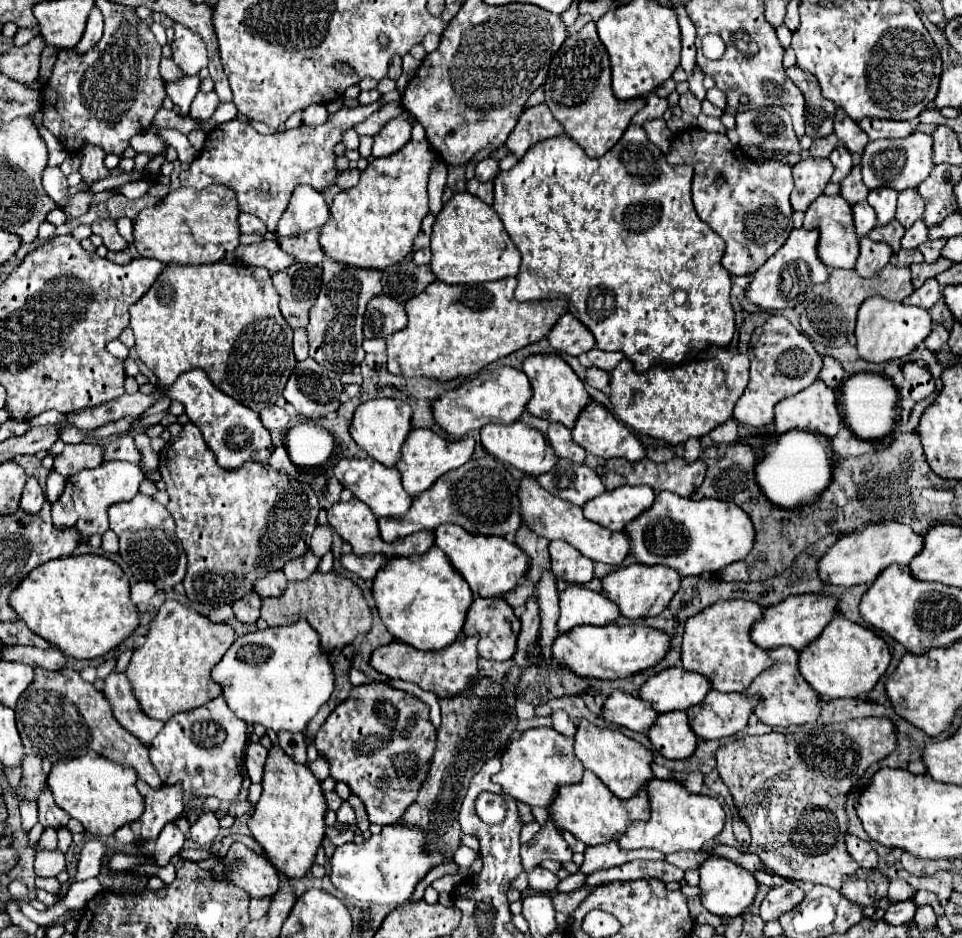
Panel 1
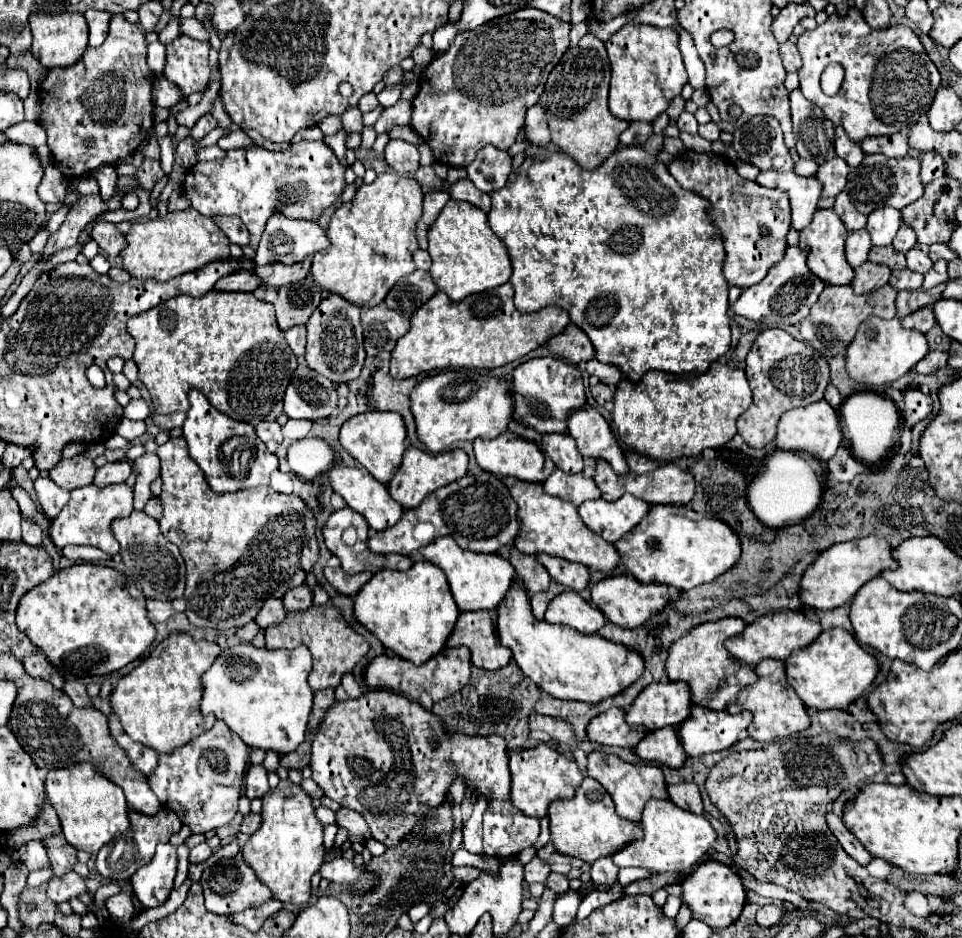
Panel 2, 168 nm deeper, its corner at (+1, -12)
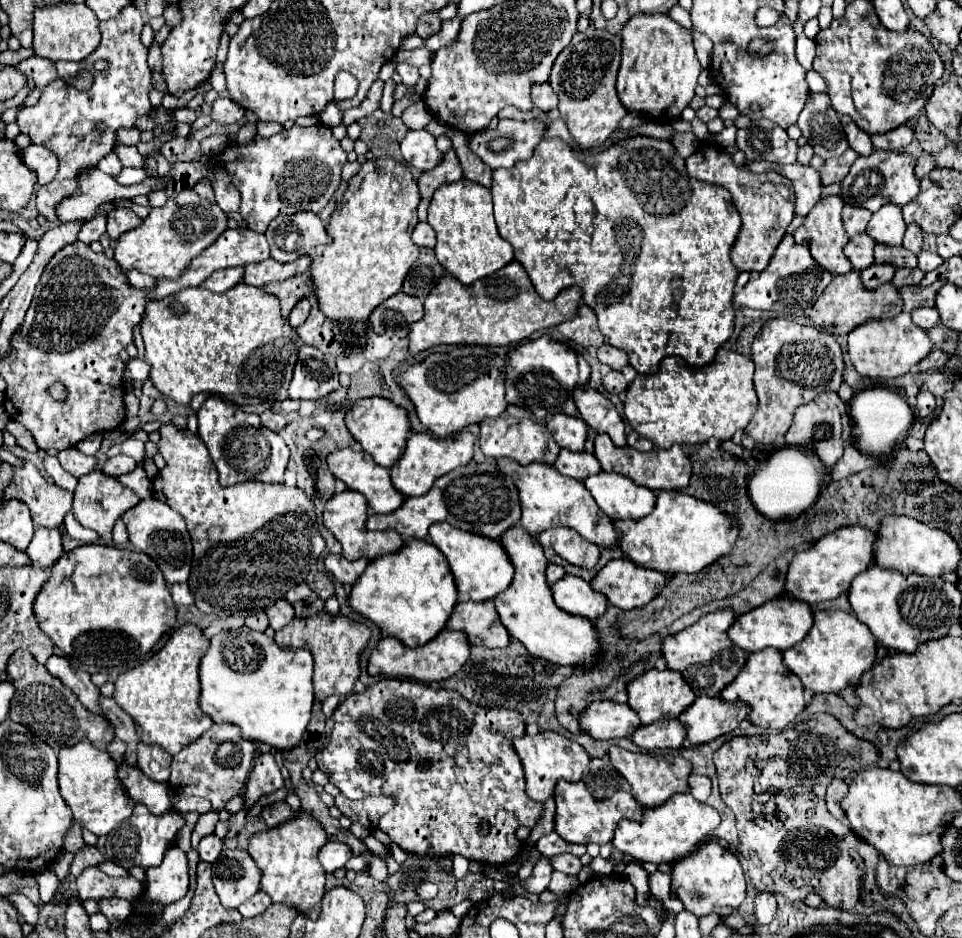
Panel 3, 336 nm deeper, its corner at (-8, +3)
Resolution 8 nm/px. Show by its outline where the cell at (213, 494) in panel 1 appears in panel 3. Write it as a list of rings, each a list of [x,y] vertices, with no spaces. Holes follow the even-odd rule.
[[[164,424],[160,428],[160,454],[166,460],[166,468],[152,480],[152,494],[174,508],[186,522],[188,534],[194,544],[194,560],[188,586],[196,598],[196,606],[206,614],[230,616],[238,612],[264,610],[282,598],[294,584],[300,584],[312,572],[312,566],[326,548],[316,522],[314,502],[304,490],[286,484],[262,484],[242,482],[230,488],[222,488],[218,482],[216,466],[204,446],[204,442],[186,428]]]

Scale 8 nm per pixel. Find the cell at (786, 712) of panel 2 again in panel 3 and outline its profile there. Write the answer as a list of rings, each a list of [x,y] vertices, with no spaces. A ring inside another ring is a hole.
[[[764,648],[762,652],[750,654],[750,658],[748,658],[746,666],[740,670],[738,678],[728,688],[722,690],[720,698],[726,702],[734,702],[736,698],[746,702],[748,706],[752,706],[748,720],[754,726],[772,728],[772,730],[784,730],[806,708],[802,682],[798,680],[798,676],[790,674],[790,670],[786,668],[786,664],[782,660],[782,652],[778,652],[776,648]]]

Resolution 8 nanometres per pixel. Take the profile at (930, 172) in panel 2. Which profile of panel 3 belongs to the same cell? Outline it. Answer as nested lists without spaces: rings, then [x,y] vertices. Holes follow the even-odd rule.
[[[922,152],[922,156],[918,158],[918,164],[916,164],[916,176],[922,178],[930,170],[934,170],[934,156],[930,156],[928,152]]]

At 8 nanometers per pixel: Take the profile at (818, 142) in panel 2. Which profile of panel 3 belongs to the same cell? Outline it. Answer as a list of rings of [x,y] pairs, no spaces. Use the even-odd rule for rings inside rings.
[[[826,94],[808,96],[806,106],[798,118],[798,128],[814,152],[824,160],[836,158],[848,148],[840,118],[830,106],[830,98]]]

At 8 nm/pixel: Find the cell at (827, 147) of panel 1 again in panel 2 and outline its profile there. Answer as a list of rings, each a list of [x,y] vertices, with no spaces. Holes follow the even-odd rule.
[[[799,159],[799,161],[795,163],[795,173],[797,173],[797,175],[813,177],[815,171],[817,171],[817,163],[813,163],[813,161],[809,161],[809,159]]]

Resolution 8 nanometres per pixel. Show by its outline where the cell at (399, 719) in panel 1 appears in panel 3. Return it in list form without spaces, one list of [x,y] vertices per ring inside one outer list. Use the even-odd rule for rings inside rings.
[[[384,678],[374,684],[370,684],[364,692],[360,694],[350,694],[346,696],[338,708],[334,710],[330,722],[326,724],[326,744],[324,748],[316,754],[318,766],[328,774],[330,782],[340,788],[340,792],[348,798],[366,798],[366,796],[394,796],[396,798],[396,810],[390,810],[380,818],[380,828],[390,836],[392,842],[396,842],[402,850],[422,854],[422,852],[436,852],[436,854],[462,854],[468,860],[478,860],[486,864],[504,864],[512,860],[518,850],[520,850],[520,840],[514,836],[516,828],[526,827],[532,829],[538,824],[544,806],[538,804],[536,800],[530,800],[526,796],[526,780],[522,776],[522,762],[518,760],[518,754],[514,752],[512,738],[514,736],[524,736],[524,720],[522,714],[516,710],[496,710],[496,708],[480,708],[476,704],[470,704],[466,698],[462,698],[454,690],[432,690],[426,684],[420,682],[408,682],[408,680],[398,680],[398,678]],[[486,820],[490,822],[490,834],[480,836],[478,834],[478,824]]]

